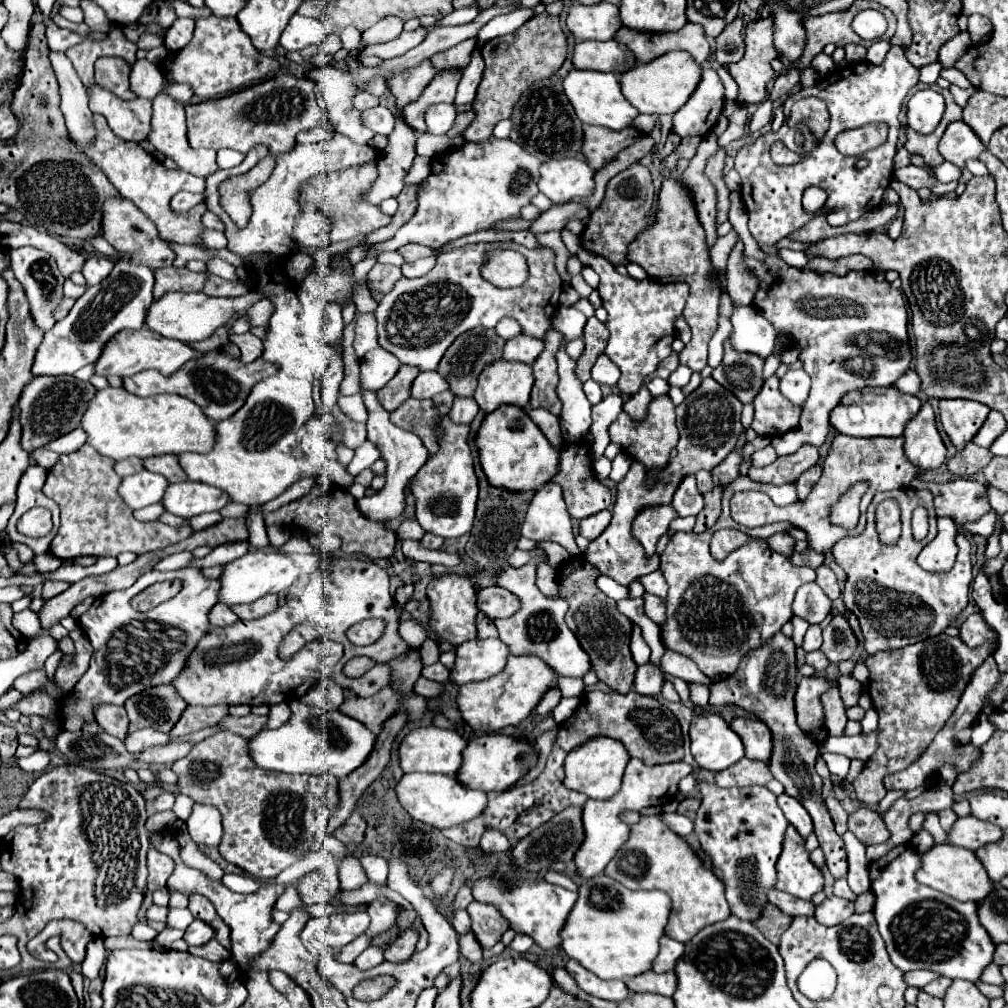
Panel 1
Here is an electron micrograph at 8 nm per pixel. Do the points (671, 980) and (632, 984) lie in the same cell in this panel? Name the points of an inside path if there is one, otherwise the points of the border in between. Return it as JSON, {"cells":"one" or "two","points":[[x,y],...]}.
{"cells":"one","points":[[669,985],[661,983]]}

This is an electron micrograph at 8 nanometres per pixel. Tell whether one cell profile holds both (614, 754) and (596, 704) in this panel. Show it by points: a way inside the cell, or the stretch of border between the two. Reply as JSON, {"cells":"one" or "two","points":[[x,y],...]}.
{"cells":"two","points":[[568,752],[579,748],[579,745],[583,745],[583,743],[591,739],[610,737],[623,743],[630,758]]}

